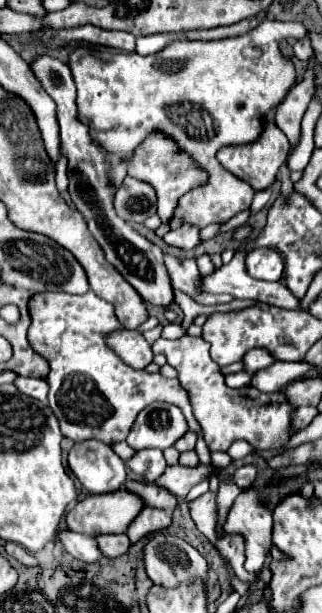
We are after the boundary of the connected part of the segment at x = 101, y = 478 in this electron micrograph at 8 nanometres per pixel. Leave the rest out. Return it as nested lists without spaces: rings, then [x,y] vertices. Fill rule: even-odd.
[[[75,443],[67,459],[73,475],[93,495],[117,491],[125,483],[125,465],[107,443]]]

